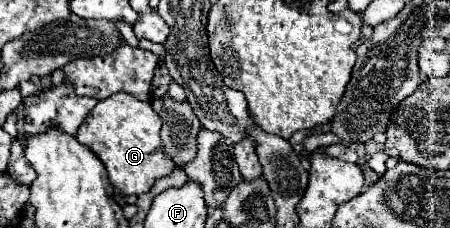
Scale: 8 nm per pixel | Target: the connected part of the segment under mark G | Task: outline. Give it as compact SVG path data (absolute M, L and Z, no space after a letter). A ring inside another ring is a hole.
M118 92L104 98L90 110L86 120L80 124L76 138L102 160L108 170L110 184L124 196L130 196L148 192L158 178L174 170L172 160L164 154L160 126L162 120L152 110L150 102L136 100L126 92Z

